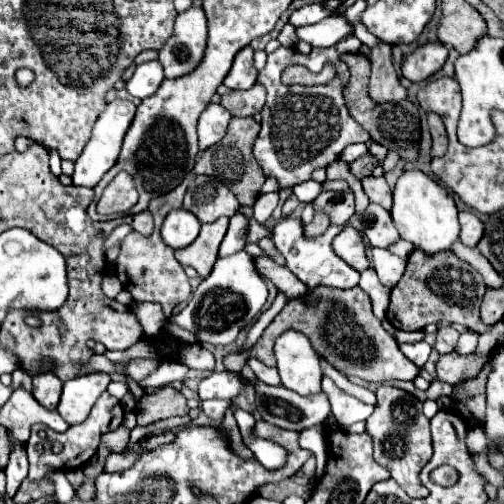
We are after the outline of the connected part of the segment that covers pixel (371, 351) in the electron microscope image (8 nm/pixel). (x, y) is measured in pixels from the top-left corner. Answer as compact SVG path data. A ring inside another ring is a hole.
M316 287L308 293L306 299L292 299L286 303L286 307L278 313L278 317L266 327L264 335L258 339L258 343L248 353L232 353L224 359L224 365L228 371L240 371L244 365L244 359L256 357L266 367L276 367L274 359L274 341L280 333L294 329L304 333L318 355L322 355L330 365L334 365L340 373L350 377L360 377L364 381L414 381L420 373L420 369L404 357L404 353L398 349L398 343L382 329L380 321L372 313L372 303L368 293L364 293L360 287L352 289L332 289L332 287Z

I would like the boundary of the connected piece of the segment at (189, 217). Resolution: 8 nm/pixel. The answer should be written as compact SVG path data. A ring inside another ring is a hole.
M174 209L168 213L162 225L162 239L172 249L188 247L200 233L200 221L186 209Z

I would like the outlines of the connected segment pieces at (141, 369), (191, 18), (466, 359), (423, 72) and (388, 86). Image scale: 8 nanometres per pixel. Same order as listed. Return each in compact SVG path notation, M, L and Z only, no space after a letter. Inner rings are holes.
M134 359L134 361L128 363L128 367L126 367L124 373L130 375L134 381L142 381L156 367L158 367L158 361L152 361L152 359Z
M192 5L178 13L170 39L158 49L158 61L166 77L176 79L194 71L206 49L206 33L206 17L200 7Z
M452 351L440 357L440 361L436 363L436 375L440 381L448 385L458 385L476 379L488 361L490 361L488 353L460 355L458 351Z
M426 43L416 47L402 63L402 75L412 83L424 81L434 75L446 61L448 49L442 43Z
M378 43L376 47L370 47L370 63L372 63L372 75L368 83L368 95L376 103L398 103L406 97L406 89L400 85L398 75L392 67L392 51L388 43Z

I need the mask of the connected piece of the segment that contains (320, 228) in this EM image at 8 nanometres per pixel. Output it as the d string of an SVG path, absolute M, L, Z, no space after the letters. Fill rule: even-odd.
M314 211L314 219L306 225L306 235L310 235L310 237L320 235L328 229L328 225L330 225L330 217L326 217L326 213L322 213L322 211Z

